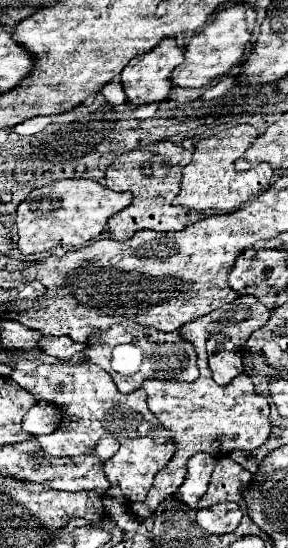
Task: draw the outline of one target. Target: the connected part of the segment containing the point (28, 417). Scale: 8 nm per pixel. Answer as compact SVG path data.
M37 402L23 418L23 430L29 434L50 434L61 424L62 414L54 404Z

